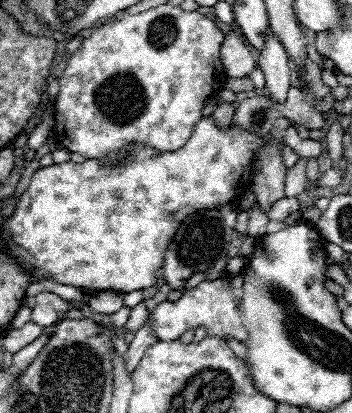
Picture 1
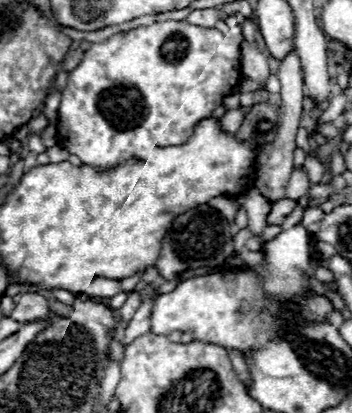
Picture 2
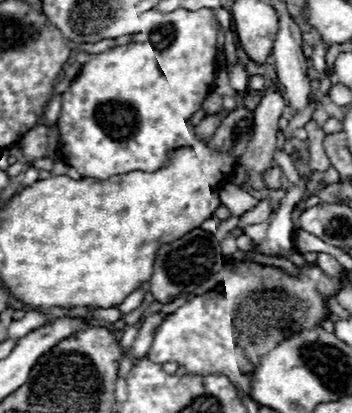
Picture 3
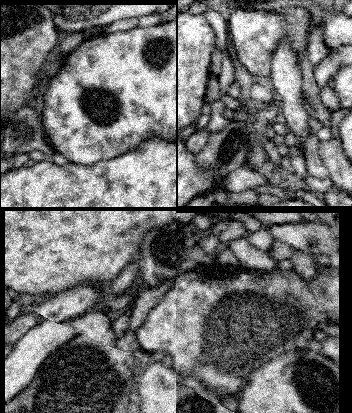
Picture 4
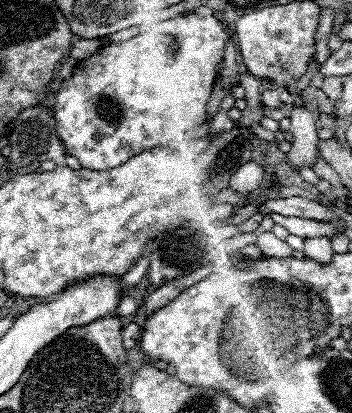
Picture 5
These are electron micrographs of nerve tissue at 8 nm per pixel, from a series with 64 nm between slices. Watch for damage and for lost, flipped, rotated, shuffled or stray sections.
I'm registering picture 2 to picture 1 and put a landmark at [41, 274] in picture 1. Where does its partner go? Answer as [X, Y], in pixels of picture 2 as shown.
[29, 272]

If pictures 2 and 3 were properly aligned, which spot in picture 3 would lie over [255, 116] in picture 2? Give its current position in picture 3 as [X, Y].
[236, 113]

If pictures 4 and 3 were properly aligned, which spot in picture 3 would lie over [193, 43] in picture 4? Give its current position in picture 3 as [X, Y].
[198, 36]

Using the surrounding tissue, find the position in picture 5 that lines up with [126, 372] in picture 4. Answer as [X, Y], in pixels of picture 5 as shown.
[114, 369]

